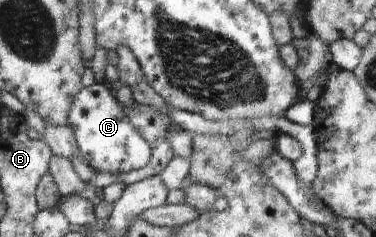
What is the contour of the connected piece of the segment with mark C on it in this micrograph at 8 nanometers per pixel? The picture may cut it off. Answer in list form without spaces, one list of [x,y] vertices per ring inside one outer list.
[[[95,82],[90,87],[83,88],[71,110],[70,125],[77,135],[82,156],[95,172],[125,174],[151,164],[154,156],[151,143],[147,142],[145,136],[131,122],[115,92],[103,83]]]

